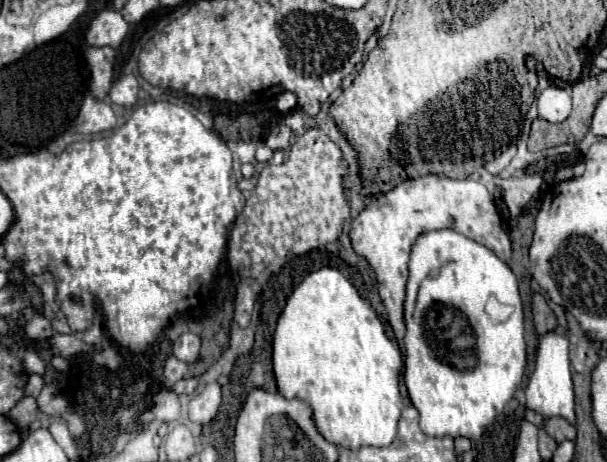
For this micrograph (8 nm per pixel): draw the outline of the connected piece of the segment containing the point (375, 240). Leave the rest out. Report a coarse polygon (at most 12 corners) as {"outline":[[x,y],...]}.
{"outline":[[440,176],[376,194],[352,222],[404,350],[408,256],[444,226],[510,258],[486,186]]}

